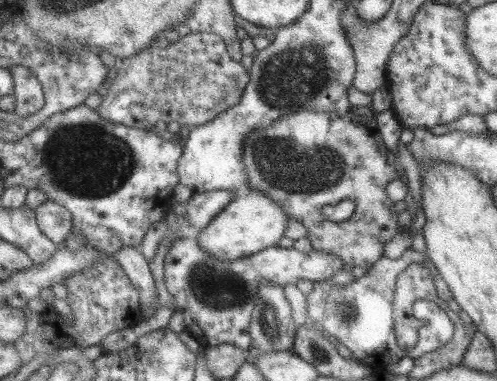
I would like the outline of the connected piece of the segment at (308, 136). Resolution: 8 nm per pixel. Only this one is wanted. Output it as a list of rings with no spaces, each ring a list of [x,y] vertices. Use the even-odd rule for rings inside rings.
[[[295,112],[284,115],[266,128],[252,130],[242,142],[242,163],[246,168],[248,188],[272,198],[290,218],[304,225],[312,250],[329,252],[342,264],[364,270],[383,257],[385,241],[399,233],[394,201],[386,197],[386,185],[392,179],[398,179],[398,175],[402,175],[404,171],[396,164],[388,166],[386,153],[375,119],[349,114],[338,116],[319,112]],[[341,199],[353,201],[356,211],[344,221],[328,221],[322,215],[321,207],[334,205]]]

